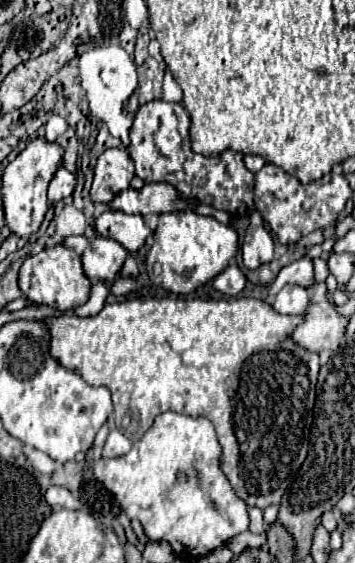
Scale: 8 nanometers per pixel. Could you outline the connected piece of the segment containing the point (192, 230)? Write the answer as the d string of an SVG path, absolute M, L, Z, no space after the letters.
M194 211L162 213L154 231L154 243L146 259L148 277L168 291L186 295L206 281L214 279L218 271L228 267L238 251L238 233L234 227L216 221L214 217L198 215Z

